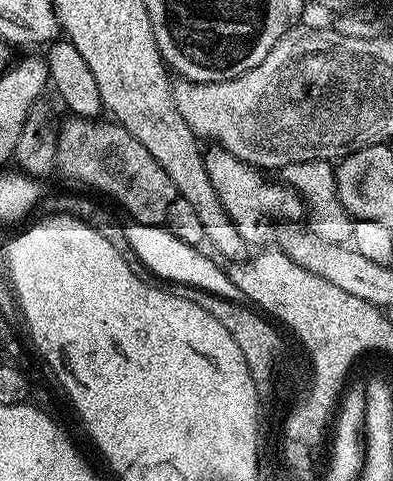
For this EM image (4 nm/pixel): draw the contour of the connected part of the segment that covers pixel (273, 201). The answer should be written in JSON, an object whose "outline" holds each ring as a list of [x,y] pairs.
{"outline":[[[221,147],[207,148],[204,156],[208,179],[212,179],[212,187],[216,187],[216,195],[224,211],[228,211],[236,231],[240,231],[248,243],[261,239],[266,217],[298,217],[304,213],[302,197],[281,180],[266,181],[267,174],[258,166],[249,165]]]}

